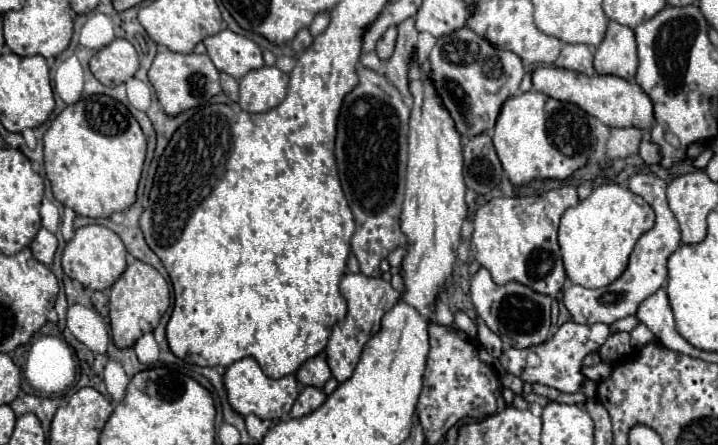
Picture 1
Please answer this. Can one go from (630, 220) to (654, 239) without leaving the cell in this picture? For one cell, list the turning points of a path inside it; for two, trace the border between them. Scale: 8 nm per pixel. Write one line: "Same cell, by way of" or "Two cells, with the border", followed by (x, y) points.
Two cells, with the border (631, 256), (637, 240), (645, 232), (649, 232), (653, 228), (656, 218), (655, 211), (647, 204), (647, 201), (633, 193)

